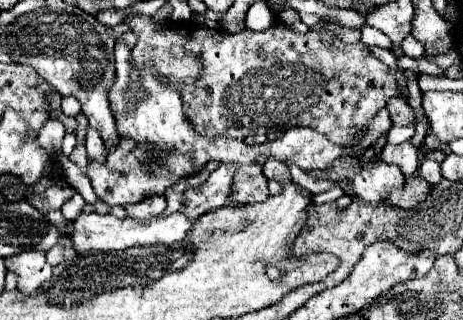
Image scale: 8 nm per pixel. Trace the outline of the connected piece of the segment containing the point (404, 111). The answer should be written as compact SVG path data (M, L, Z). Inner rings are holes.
M400 95L390 97L388 103L386 103L386 109L390 111L390 119L392 119L394 125L408 125L408 123L414 121L412 107Z

